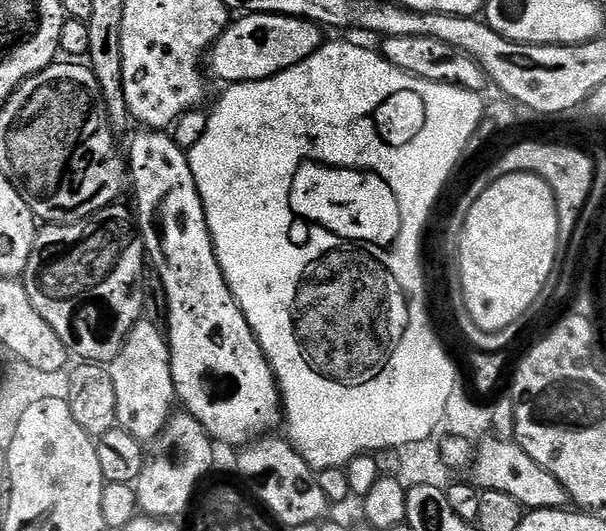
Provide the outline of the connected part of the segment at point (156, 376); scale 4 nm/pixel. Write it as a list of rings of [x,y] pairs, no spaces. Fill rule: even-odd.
[[[141,320],[128,333],[118,356],[110,363],[114,380],[114,400],[118,404],[117,423],[142,444],[159,437],[164,426],[174,414],[172,402],[177,401],[174,380],[170,372],[168,339],[165,331],[152,320]]]

